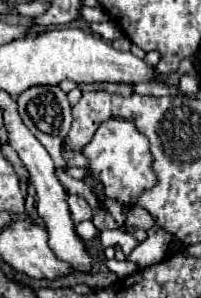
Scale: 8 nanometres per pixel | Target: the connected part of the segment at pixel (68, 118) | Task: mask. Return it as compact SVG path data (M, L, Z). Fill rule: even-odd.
M32 86L26 92L22 92L18 96L18 114L22 118L22 122L26 124L26 128L36 136L36 140L48 150L48 154L52 156L54 164L60 170L66 170L68 164L62 158L62 140L70 130L72 124L72 114L70 114L70 104L66 94L58 88L58 86Z

